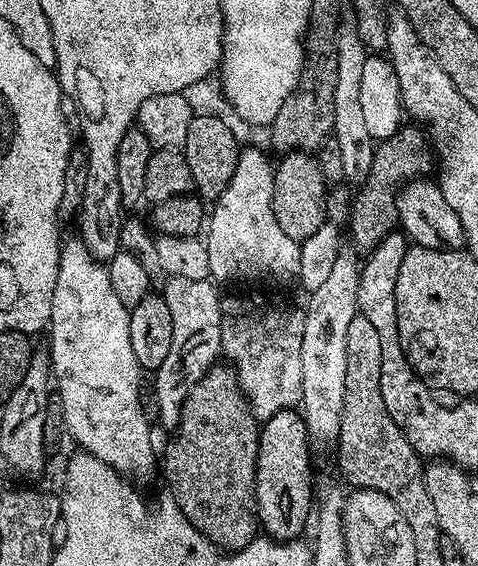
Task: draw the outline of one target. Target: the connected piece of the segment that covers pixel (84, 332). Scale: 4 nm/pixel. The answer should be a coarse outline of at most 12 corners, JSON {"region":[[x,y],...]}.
{"region":[[61,243],[48,357],[67,435],[156,470],[129,309]]}

